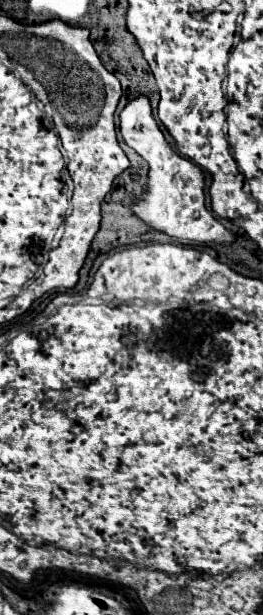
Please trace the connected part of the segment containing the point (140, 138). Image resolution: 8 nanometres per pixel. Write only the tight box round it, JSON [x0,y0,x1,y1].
[121,97,235,245]

